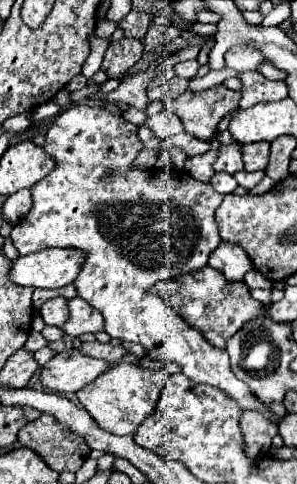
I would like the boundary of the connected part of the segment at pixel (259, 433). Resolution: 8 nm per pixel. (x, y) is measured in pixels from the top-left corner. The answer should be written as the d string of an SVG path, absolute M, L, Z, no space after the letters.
M246 411L242 413L240 421L244 439L246 439L246 453L250 457L254 455L266 455L272 445L272 437L278 435L278 425L262 417L258 411Z

